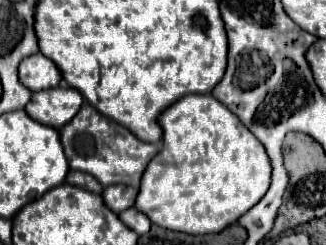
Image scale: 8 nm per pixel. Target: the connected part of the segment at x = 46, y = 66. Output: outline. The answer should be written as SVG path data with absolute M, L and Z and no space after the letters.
M35 53L27 59L23 59L19 65L19 71L21 71L21 77L19 77L21 83L25 87L29 87L33 93L41 91L41 89L57 87L63 79L61 71L55 67L55 63L41 53Z

